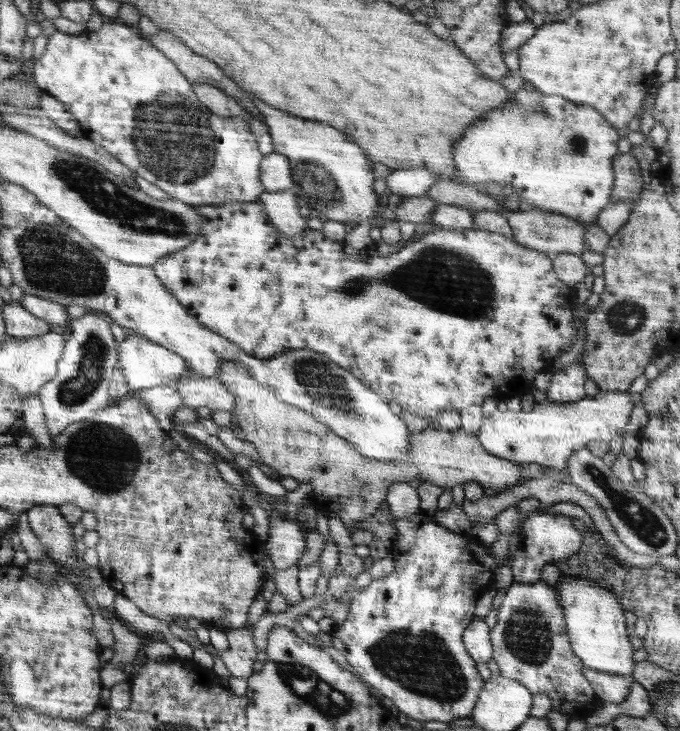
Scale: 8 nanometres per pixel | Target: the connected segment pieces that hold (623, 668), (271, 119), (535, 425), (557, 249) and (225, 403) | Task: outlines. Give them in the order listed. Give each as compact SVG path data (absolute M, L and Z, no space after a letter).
M564 575L559 583L554 586L559 592L559 600L562 602L563 611L566 613L567 632L570 634L571 649L583 664L588 668L596 669L624 676L631 676L635 664L632 659L632 644L628 642L628 630L624 622L624 608L619 598L608 589L589 580Z
M256 97L252 99L268 126L273 152L283 154L290 160L294 177L294 186L290 190L305 202L308 212L320 220L333 220L344 224L348 221L359 223L372 219L380 197L372 188L376 180L372 174L373 164L364 156L364 152L354 142L350 142L344 132L340 138L340 130L328 124L294 117Z
M638 390L604 392L585 396L576 403L560 403L553 400L534 402L531 412L510 412L490 414L484 418L476 434L479 443L494 456L513 463L535 462L563 471L566 481L567 458L573 450L586 447L589 442L602 440L610 443L630 421L638 398Z
M530 208L530 210L510 211L507 214L507 219L510 228L513 230L513 240L524 245L526 248L536 249L550 256L556 253L582 254L582 252L587 250L587 226L566 215L540 209L532 210Z
M217 377L182 378L172 384L187 408L196 410L200 407L208 407L212 410L230 412L234 410L235 396Z

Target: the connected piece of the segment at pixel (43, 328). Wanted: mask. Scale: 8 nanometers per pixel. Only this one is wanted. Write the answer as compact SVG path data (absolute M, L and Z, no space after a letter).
M11 302L3 310L10 336L28 339L52 333L50 323L32 314L22 303Z

